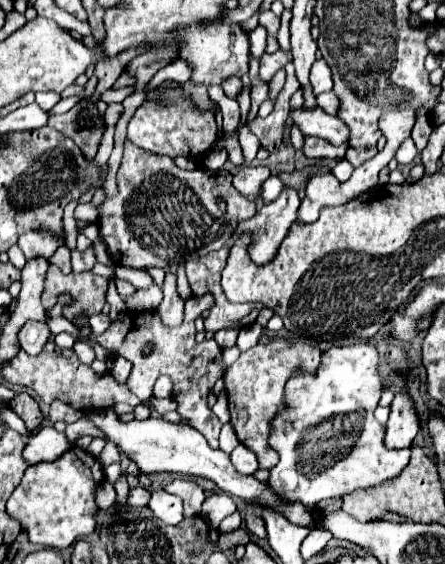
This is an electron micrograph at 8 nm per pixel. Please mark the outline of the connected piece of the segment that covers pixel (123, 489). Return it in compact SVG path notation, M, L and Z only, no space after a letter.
M122 472L122 476L116 480L116 484L112 484L118 492L118 500L116 504L126 504L126 496L128 496L128 482L126 482L126 472Z

